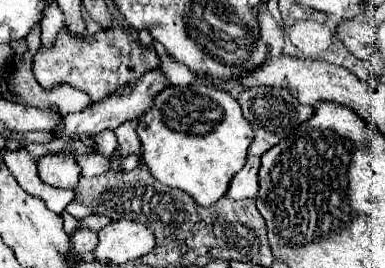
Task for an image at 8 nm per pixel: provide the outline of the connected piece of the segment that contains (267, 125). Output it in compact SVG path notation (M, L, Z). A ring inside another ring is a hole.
M251 87L241 91L237 101L255 133L249 145L249 155L255 155L255 157L261 157L267 149L277 145L283 137L287 137L287 133L291 133L295 125L301 125L313 113L313 107L301 105L299 101L295 101L295 97L291 97L291 93L287 93L287 89L281 89L281 87Z

